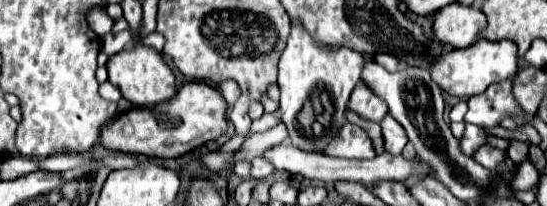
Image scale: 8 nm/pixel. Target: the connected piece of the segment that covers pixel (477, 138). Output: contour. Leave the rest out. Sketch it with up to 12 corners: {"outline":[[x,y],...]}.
{"outline":[[466,123],[462,139],[464,153],[474,157],[478,145],[488,143],[488,131]]}

